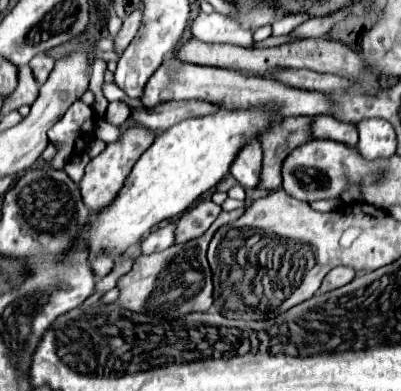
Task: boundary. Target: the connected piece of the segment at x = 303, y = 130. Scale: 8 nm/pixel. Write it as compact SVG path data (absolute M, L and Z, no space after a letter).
M286 117L276 129L270 129L260 137L262 149L264 149L264 165L262 165L262 183L260 187L274 191L282 185L282 163L292 149L298 149L300 145L312 141L312 121L314 117Z

